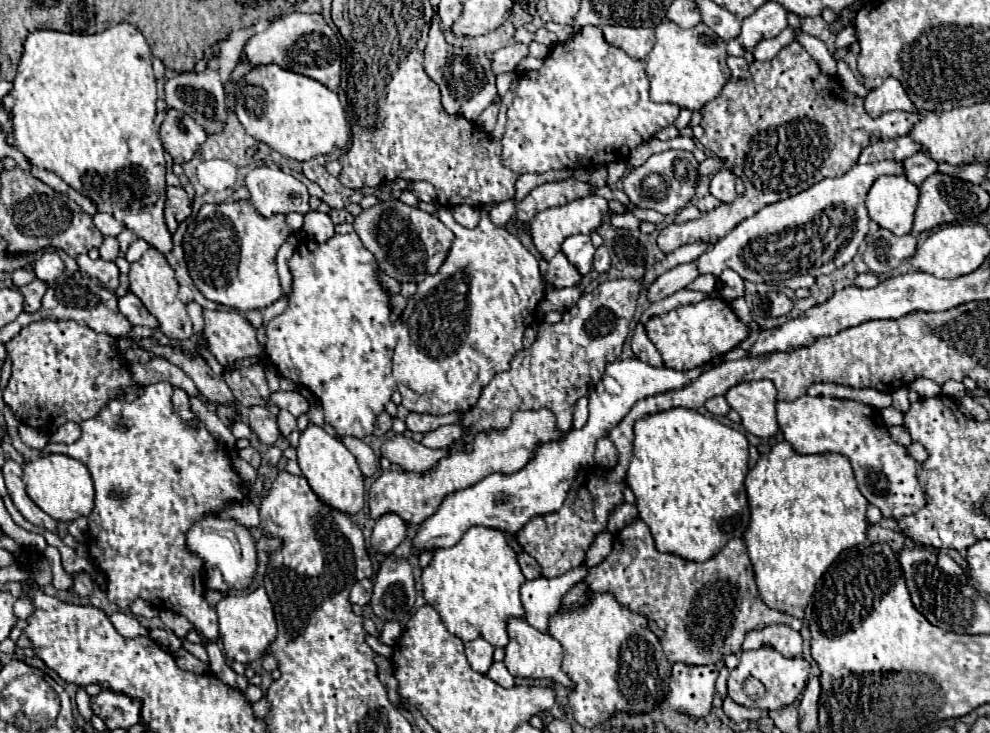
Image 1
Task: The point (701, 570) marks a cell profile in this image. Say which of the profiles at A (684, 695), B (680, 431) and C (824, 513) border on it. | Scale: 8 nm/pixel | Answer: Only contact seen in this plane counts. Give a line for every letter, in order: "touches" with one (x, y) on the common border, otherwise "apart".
A: touches (693, 664)
B: touches (675, 553)
C: touches (757, 586)

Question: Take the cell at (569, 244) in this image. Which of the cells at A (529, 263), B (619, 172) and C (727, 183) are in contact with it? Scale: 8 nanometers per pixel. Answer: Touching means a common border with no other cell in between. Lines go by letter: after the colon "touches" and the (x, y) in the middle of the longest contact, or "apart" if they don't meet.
A: apart
B: apart
C: apart

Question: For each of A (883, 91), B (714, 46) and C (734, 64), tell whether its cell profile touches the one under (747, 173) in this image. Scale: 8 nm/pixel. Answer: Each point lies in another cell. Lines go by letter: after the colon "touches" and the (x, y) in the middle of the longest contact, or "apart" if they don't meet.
A: touches (883, 113)
B: touches (717, 96)
C: touches (743, 78)

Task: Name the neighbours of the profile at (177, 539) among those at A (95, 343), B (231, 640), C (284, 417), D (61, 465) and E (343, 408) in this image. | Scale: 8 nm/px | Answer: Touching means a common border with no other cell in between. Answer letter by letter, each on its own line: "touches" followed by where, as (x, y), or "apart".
A: touches (99, 410)
B: touches (217, 623)
C: apart
D: touches (85, 467)
E: apart

